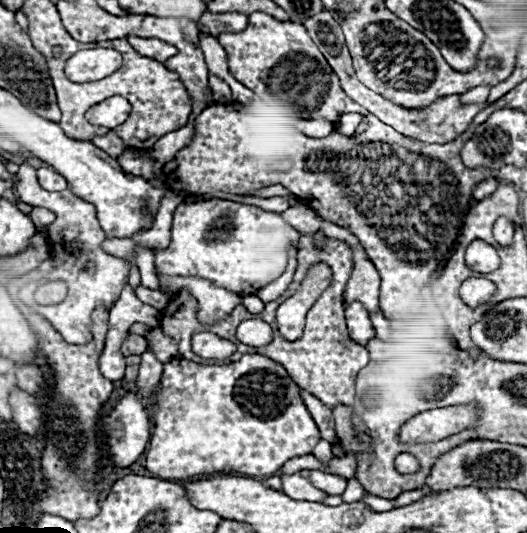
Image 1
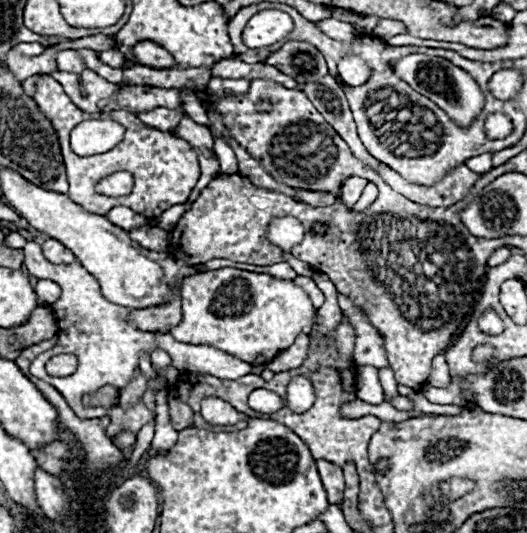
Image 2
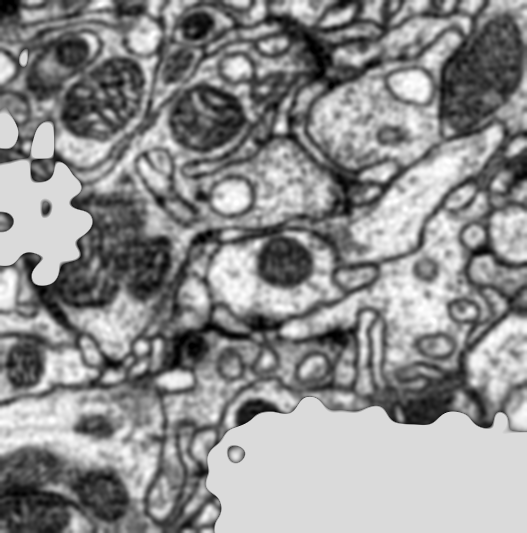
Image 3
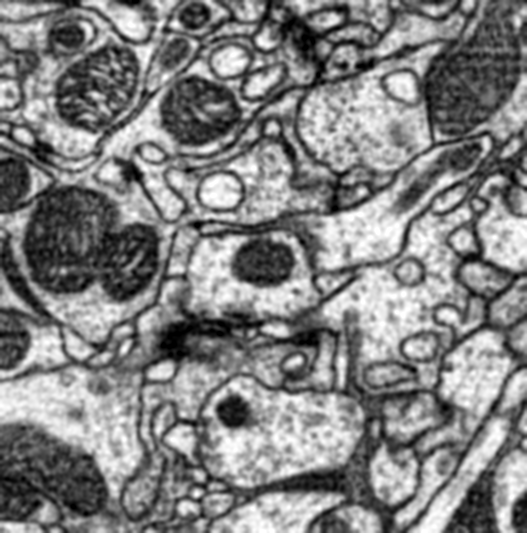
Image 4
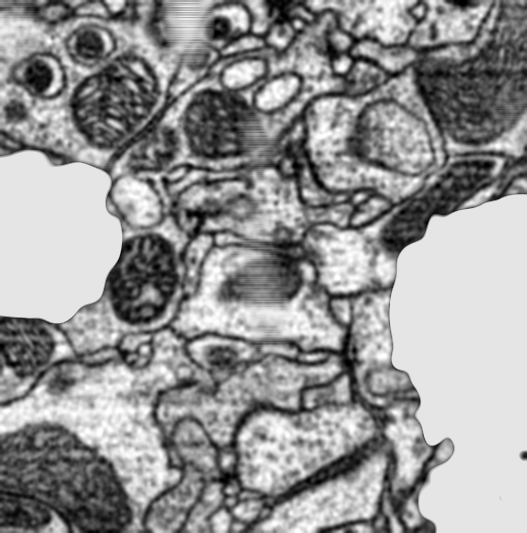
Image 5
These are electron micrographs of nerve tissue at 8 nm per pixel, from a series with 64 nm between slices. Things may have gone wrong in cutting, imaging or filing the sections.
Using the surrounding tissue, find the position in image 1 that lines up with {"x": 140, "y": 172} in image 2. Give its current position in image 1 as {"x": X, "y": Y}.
{"x": 134, "y": 101}

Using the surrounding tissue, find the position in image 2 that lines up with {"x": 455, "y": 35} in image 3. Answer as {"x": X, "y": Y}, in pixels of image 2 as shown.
{"x": 47, "y": 90}

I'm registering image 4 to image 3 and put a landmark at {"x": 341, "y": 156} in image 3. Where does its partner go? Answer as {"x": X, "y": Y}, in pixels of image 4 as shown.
{"x": 331, "y": 155}

